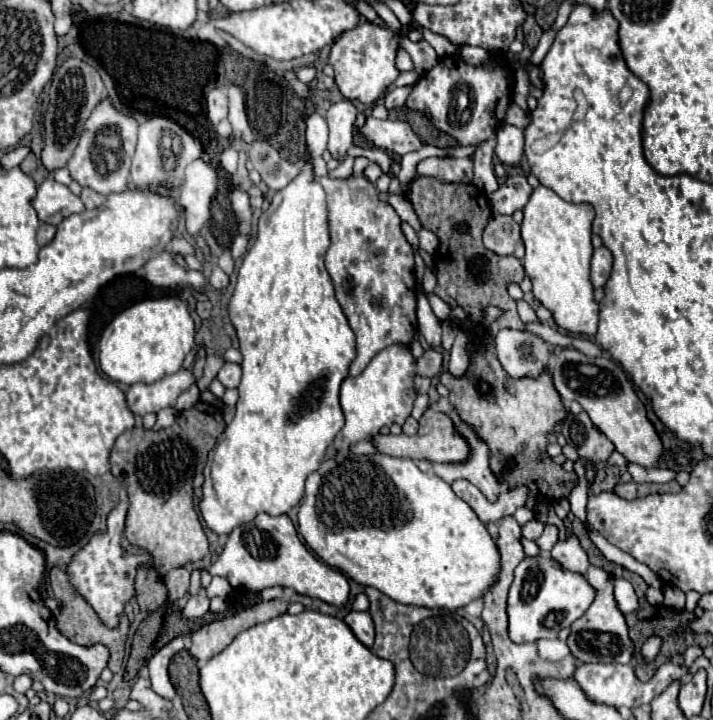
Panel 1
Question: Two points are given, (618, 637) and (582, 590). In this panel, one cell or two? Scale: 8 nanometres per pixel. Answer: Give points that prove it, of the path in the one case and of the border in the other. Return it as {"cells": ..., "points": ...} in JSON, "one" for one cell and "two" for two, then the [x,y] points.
{"cells":"two","points":[[580,619],[597,597],[597,589],[594,589],[593,584],[589,582],[589,578],[585,574]]}

